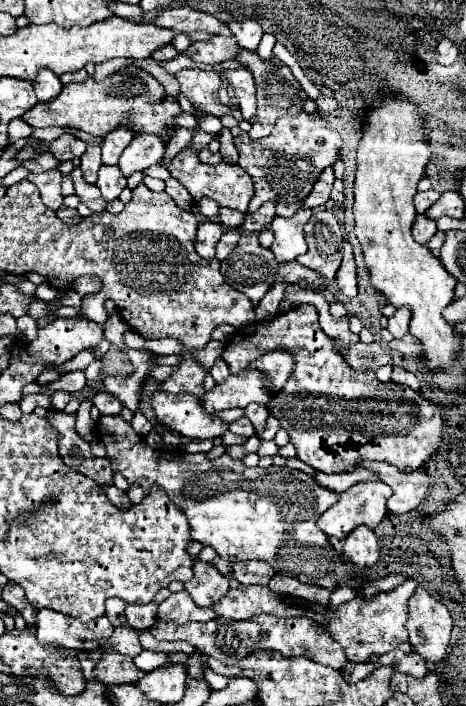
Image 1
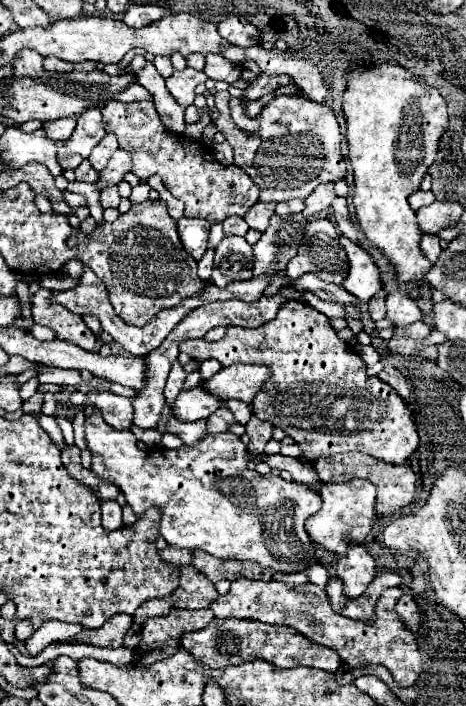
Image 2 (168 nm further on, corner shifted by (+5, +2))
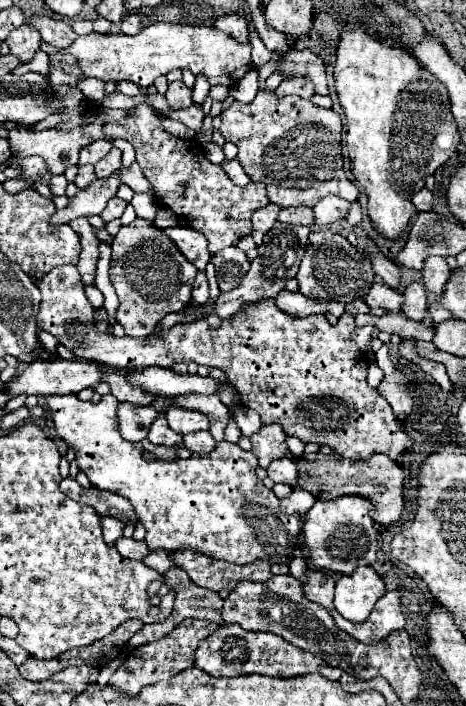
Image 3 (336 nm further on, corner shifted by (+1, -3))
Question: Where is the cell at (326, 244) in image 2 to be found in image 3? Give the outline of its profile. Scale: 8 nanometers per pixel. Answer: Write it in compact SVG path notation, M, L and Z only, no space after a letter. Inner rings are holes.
M318 230L310 232L308 236L308 248L296 280L304 296L312 296L314 300L324 300L324 302L348 304L368 294L368 288L372 288L372 284L376 282L376 274L372 270L372 262L346 238L330 230Z

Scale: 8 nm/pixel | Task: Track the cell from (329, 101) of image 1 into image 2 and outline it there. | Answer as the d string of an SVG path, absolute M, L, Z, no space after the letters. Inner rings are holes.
M228 45L222 51L222 55L226 59L230 59L232 63L244 63L244 61L252 59L258 63L262 73L266 73L266 75L280 75L280 73L290 75L296 81L296 85L300 85L304 95L314 103L322 103L326 97L326 87L322 83L318 69L294 51L278 51L278 49L268 51L258 45L254 45L254 47Z

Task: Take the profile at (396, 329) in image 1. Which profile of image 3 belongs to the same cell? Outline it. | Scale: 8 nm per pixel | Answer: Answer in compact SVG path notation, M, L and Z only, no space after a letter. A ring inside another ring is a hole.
M412 282L406 290L404 290L404 306L402 312L412 318L412 320L424 320L426 312L428 312L428 296L422 284Z

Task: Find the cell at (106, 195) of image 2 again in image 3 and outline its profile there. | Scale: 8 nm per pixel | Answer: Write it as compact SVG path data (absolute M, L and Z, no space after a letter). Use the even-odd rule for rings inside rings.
M114 196L114 198L108 202L108 206L104 208L104 212L100 214L102 220L104 220L104 222L110 222L110 220L114 220L114 218L120 218L122 212L124 212L124 208L126 208L126 204L128 204L128 202L124 202L124 200L120 200L118 196Z

